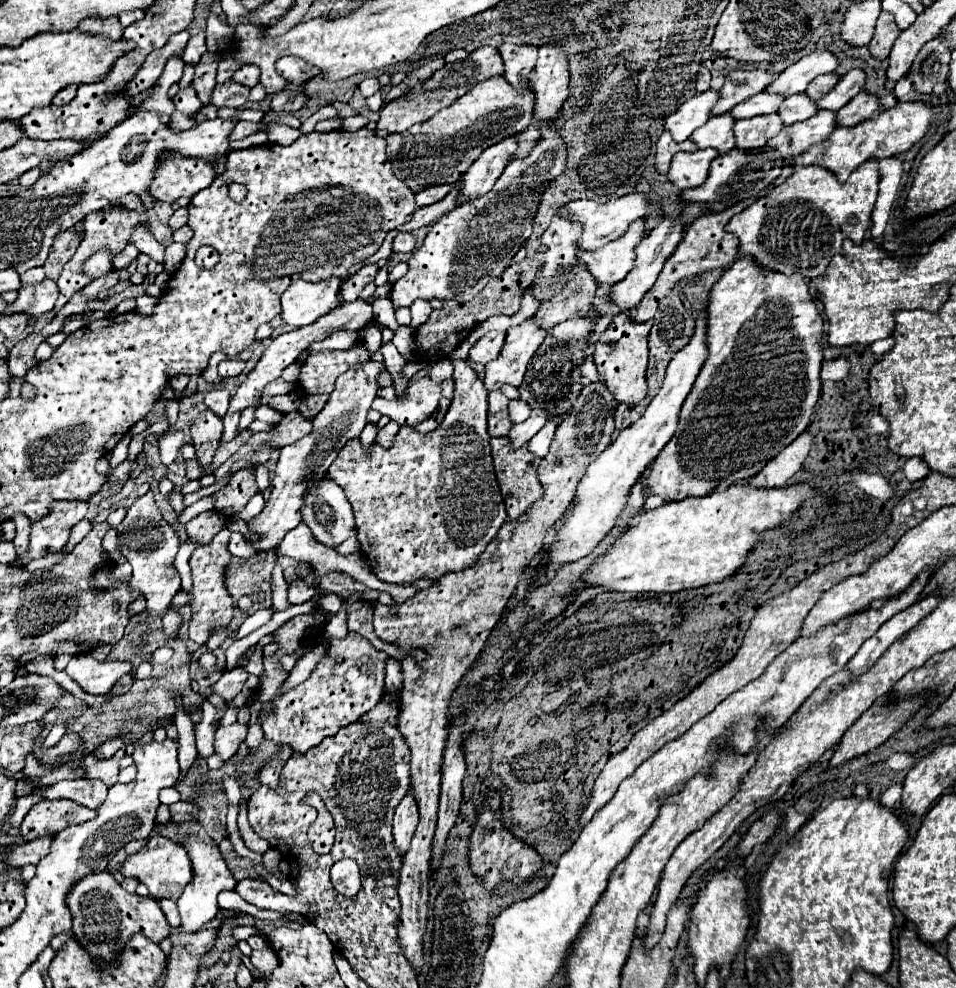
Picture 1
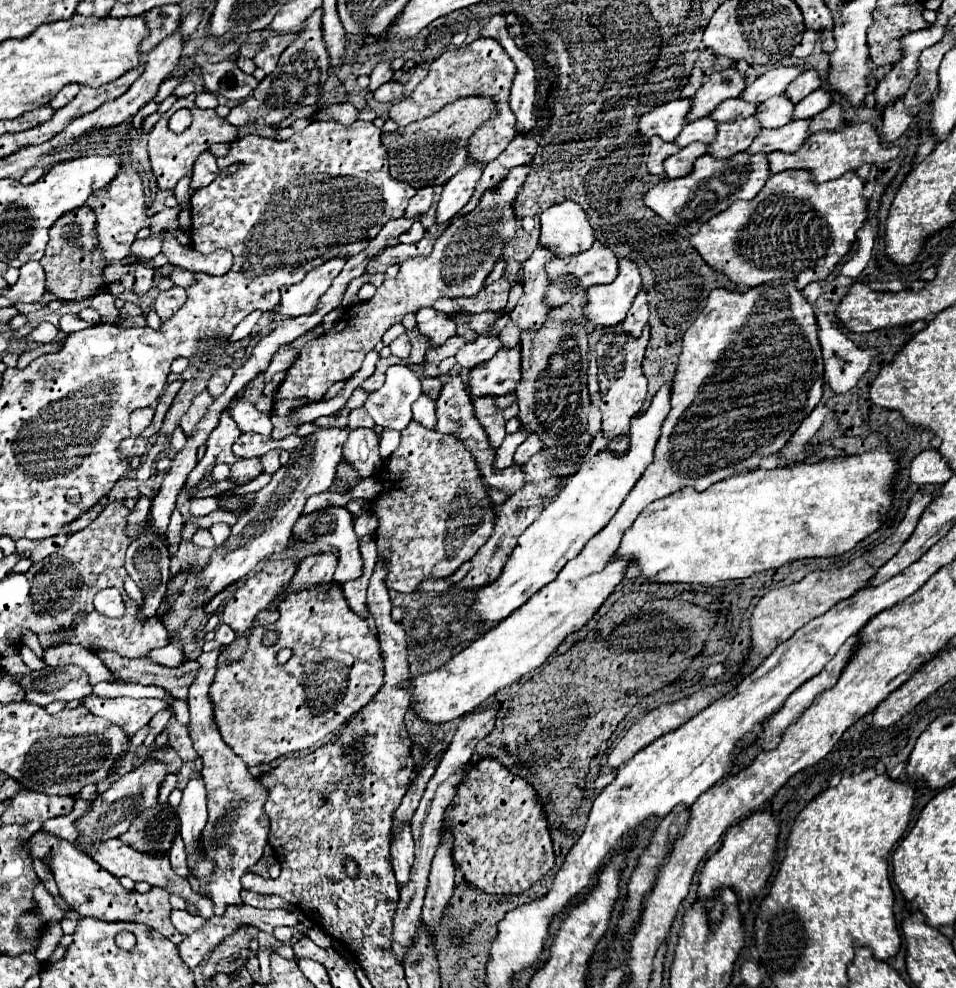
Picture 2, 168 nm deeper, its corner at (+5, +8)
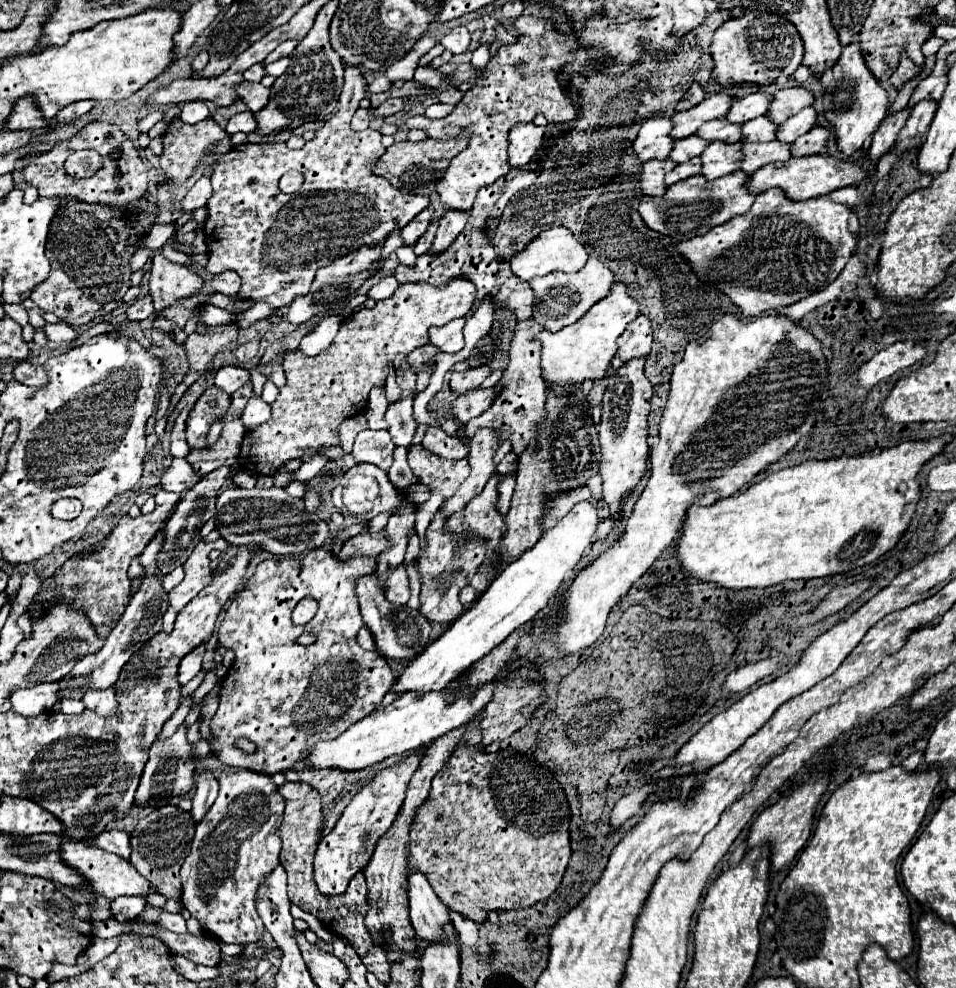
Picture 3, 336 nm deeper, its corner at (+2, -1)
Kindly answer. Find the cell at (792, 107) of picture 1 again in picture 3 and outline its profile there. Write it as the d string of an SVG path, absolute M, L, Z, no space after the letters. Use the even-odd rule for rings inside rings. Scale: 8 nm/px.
M761 115L757 119L751 119L751 121L743 123L739 141L743 141L743 143L773 141L775 139L775 131L777 131L777 125L773 125L771 119L767 119L767 115Z

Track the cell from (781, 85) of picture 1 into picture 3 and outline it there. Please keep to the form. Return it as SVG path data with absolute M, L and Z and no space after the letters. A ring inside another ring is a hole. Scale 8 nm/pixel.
M751 93L743 99L735 99L729 113L725 115L725 119L731 123L743 125L749 119L765 115L767 107L769 107L769 95L767 93Z

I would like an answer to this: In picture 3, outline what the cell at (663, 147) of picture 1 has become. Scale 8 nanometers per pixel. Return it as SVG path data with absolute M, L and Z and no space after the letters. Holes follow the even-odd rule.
M657 159L657 161L645 163L641 167L641 191L643 191L643 195L651 195L651 197L663 195L663 191L665 191L663 177L673 167L675 167L675 163L669 161L669 159L663 159L663 161Z

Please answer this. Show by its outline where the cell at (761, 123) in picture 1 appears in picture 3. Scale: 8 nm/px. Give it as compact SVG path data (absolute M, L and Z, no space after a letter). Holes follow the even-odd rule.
M711 143L703 153L701 153L701 161L703 161L703 169L701 175L705 179L719 179L723 175L729 175L733 171L739 169L741 163L741 151L743 143Z

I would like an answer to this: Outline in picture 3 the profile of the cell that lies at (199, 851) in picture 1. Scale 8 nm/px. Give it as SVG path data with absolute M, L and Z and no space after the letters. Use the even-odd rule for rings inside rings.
M203 771L197 779L195 797L193 797L191 817L195 819L195 823L199 823L205 817L205 813L209 811L209 807L213 805L213 799L217 797L217 789L219 789L217 779L209 771Z

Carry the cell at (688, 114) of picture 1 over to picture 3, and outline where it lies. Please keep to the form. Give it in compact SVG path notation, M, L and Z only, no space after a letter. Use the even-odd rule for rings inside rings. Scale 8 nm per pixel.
M655 117L647 119L637 139L633 141L633 153L639 161L651 161L651 159L667 159L673 147L673 139L669 137L671 121L667 117Z

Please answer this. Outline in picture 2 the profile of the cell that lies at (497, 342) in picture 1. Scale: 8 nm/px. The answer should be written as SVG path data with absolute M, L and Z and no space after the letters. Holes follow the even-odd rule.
M478 336L474 342L468 342L458 350L456 362L464 368L474 368L474 366L490 360L500 346L502 344L500 344L498 336Z

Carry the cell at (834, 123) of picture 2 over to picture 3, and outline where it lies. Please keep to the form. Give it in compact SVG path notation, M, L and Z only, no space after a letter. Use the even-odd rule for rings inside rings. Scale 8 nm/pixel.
M815 125L807 135L799 137L795 143L791 143L791 155L793 157L809 157L821 153L829 137L829 131L825 127Z

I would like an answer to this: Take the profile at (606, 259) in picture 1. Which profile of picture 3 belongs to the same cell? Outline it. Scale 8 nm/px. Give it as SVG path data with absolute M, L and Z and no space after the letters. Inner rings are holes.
M589 257L585 267L577 273L553 271L543 277L535 277L529 281L533 289L533 317L547 331L559 331L575 321L579 321L597 301L609 295L613 285L613 273L595 257Z

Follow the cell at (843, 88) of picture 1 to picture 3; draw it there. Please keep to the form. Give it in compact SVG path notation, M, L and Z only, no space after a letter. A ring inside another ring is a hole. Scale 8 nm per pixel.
M805 107L803 111L799 111L797 115L789 117L785 123L781 123L777 127L777 139L781 143L793 143L797 137L805 135L813 125L815 125L817 113L813 107Z

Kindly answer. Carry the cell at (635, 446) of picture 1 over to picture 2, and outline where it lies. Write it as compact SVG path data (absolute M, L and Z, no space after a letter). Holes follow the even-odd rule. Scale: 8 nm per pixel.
M666 382L652 398L648 410L632 418L628 434L622 434L630 442L628 450L622 454L618 452L614 454L610 448L606 448L590 456L590 460L584 460L580 470L572 474L572 478L568 478L556 500L552 500L542 510L540 518L522 532L500 578L478 590L468 620L450 624L452 644L460 640L476 640L494 624L510 616L532 594L536 594L540 588L552 582L558 576L558 572L566 566L566 562L578 556L580 550L586 546L586 542L610 522L618 506L624 502L628 492L644 474L646 466L652 462L654 446L660 438L660 428L668 412L670 412L670 384Z

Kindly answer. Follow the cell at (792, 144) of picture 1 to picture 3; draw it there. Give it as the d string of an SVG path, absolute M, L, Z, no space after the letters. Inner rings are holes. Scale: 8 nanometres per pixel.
M769 141L769 143L745 143L743 145L743 161L741 161L741 171L751 175L759 167L775 161L787 161L791 157L789 145L779 143L779 141Z

